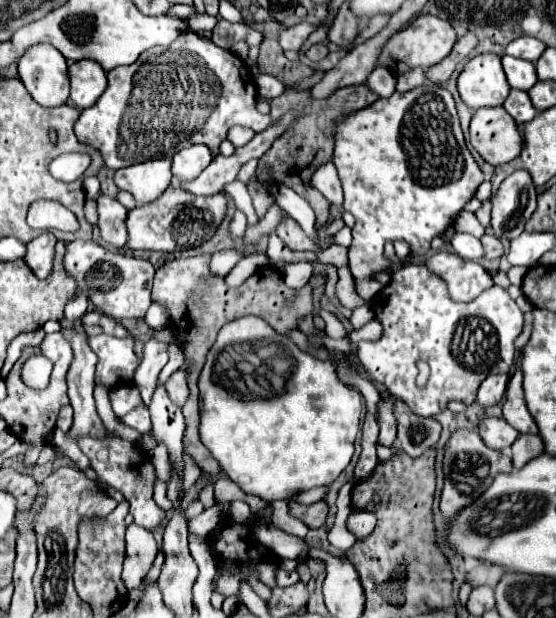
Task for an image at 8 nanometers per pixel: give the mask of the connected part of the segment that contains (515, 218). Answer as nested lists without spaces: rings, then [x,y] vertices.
[[[517,170],[503,180],[493,200],[491,226],[497,238],[517,238],[537,206],[535,184],[525,170]]]

